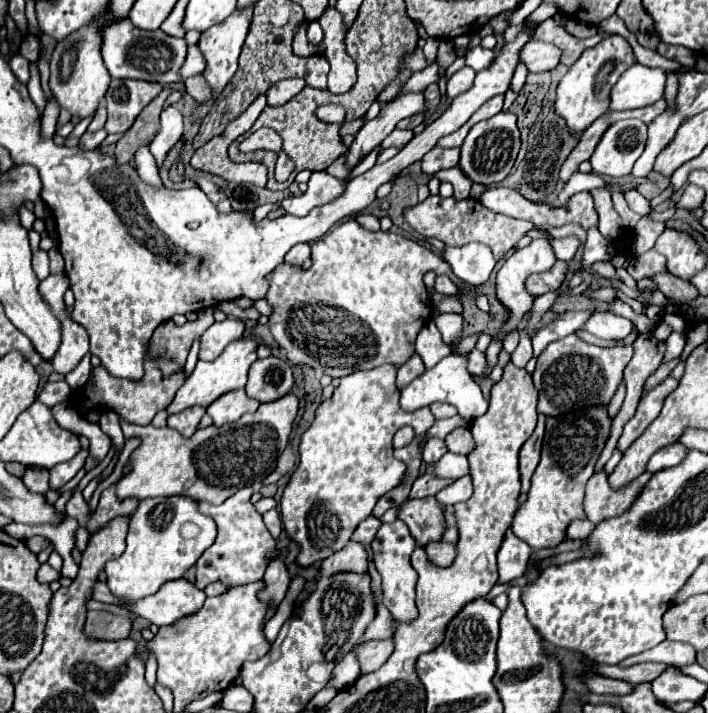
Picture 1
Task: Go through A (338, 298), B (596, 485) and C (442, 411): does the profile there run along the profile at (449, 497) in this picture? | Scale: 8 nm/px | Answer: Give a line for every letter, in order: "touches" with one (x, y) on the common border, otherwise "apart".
A: apart
B: apart
C: apart

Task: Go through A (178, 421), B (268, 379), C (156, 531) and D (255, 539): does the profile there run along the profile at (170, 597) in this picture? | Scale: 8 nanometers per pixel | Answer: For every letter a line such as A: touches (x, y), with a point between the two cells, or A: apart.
A: apart
B: apart
C: touches (154, 593)
D: touches (198, 587)

